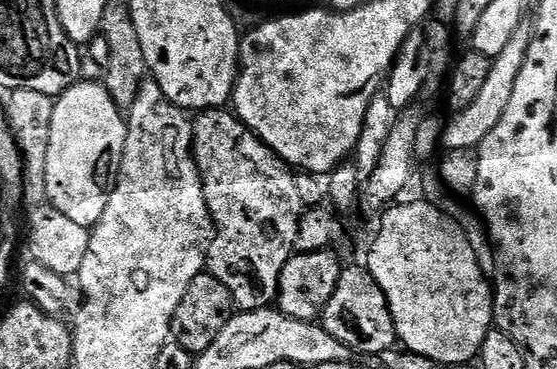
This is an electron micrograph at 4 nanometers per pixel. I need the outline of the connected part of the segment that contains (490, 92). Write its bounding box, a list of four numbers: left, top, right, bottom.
[440,23,531,150]

